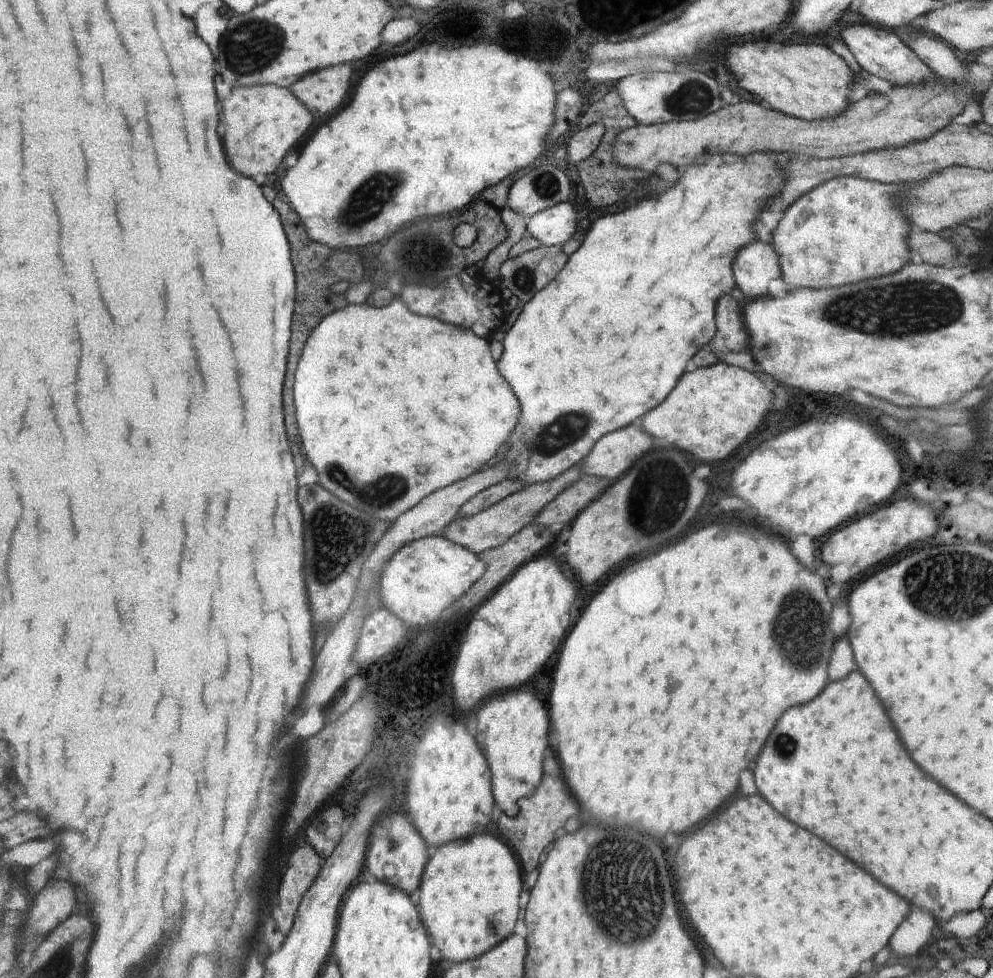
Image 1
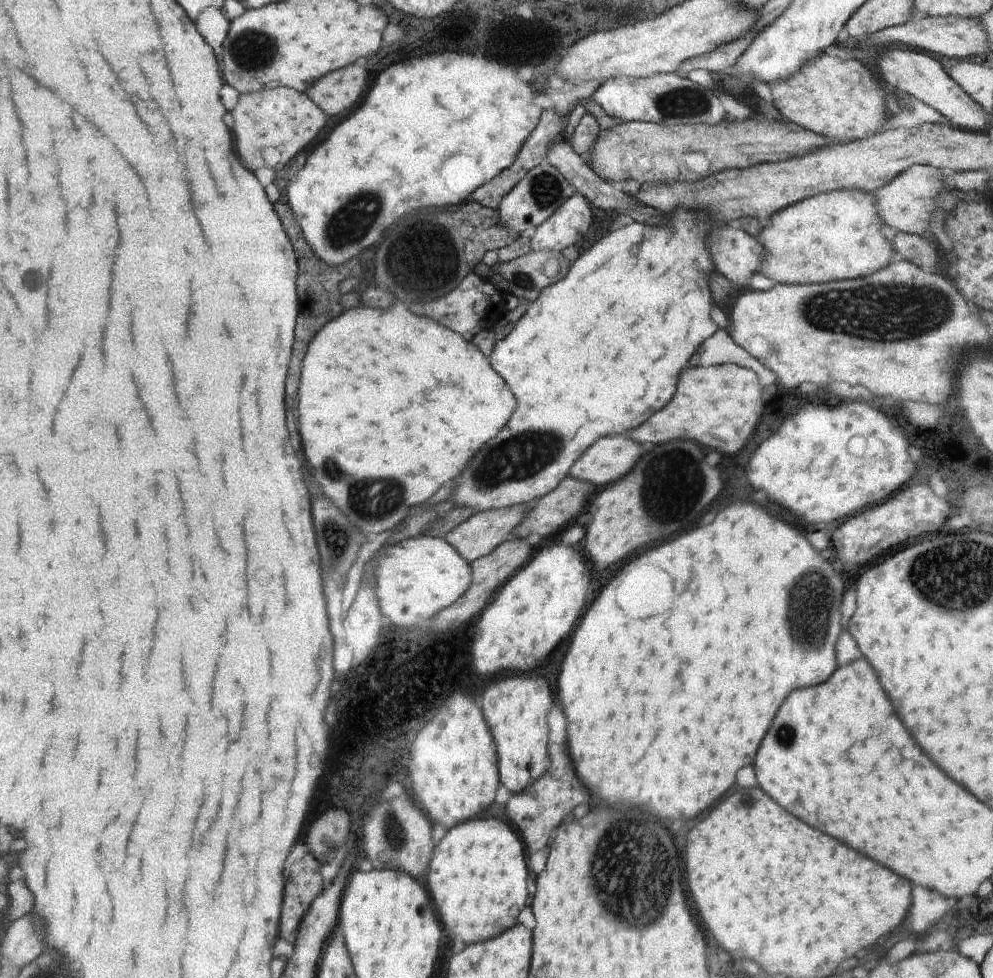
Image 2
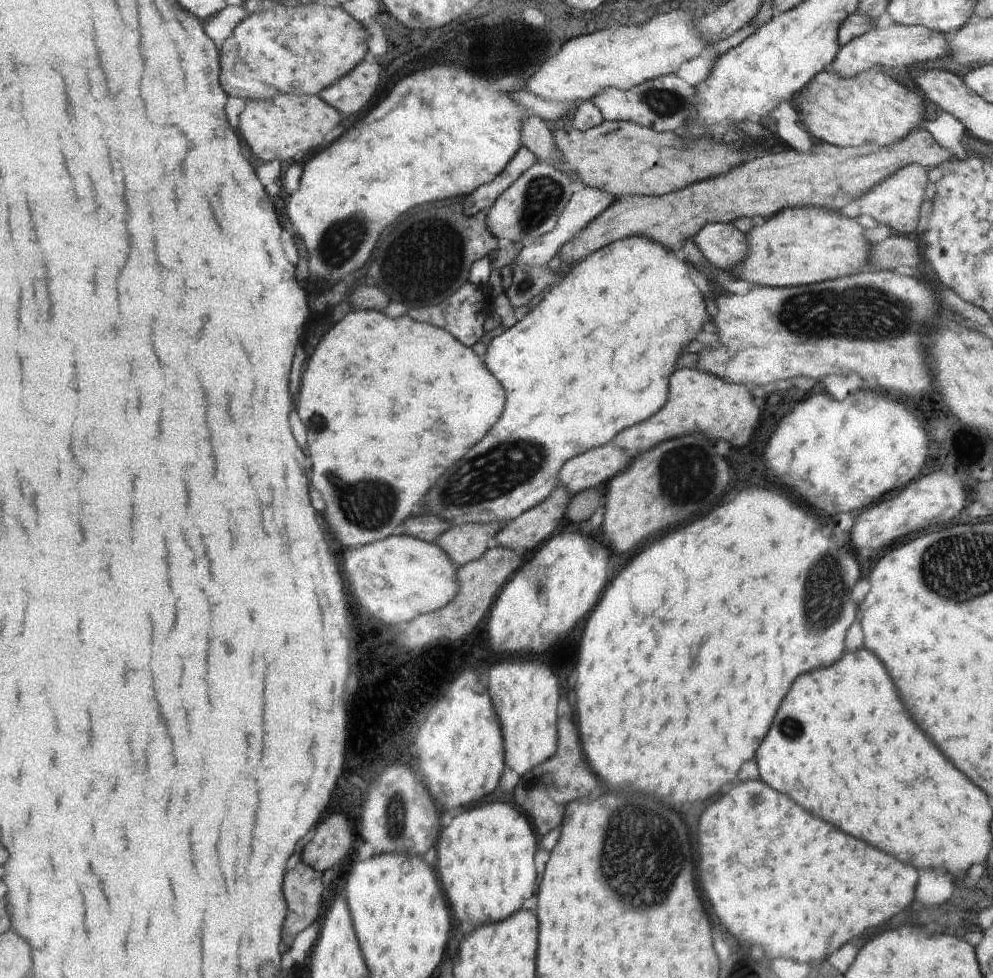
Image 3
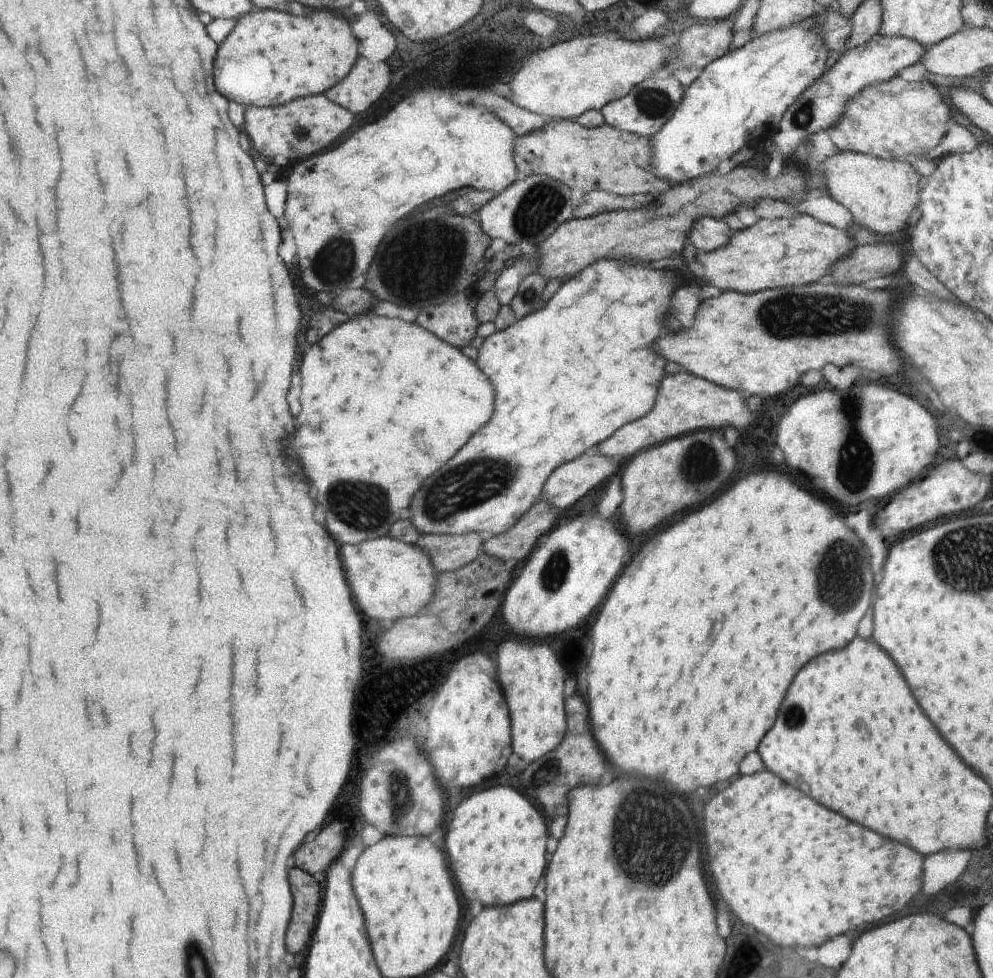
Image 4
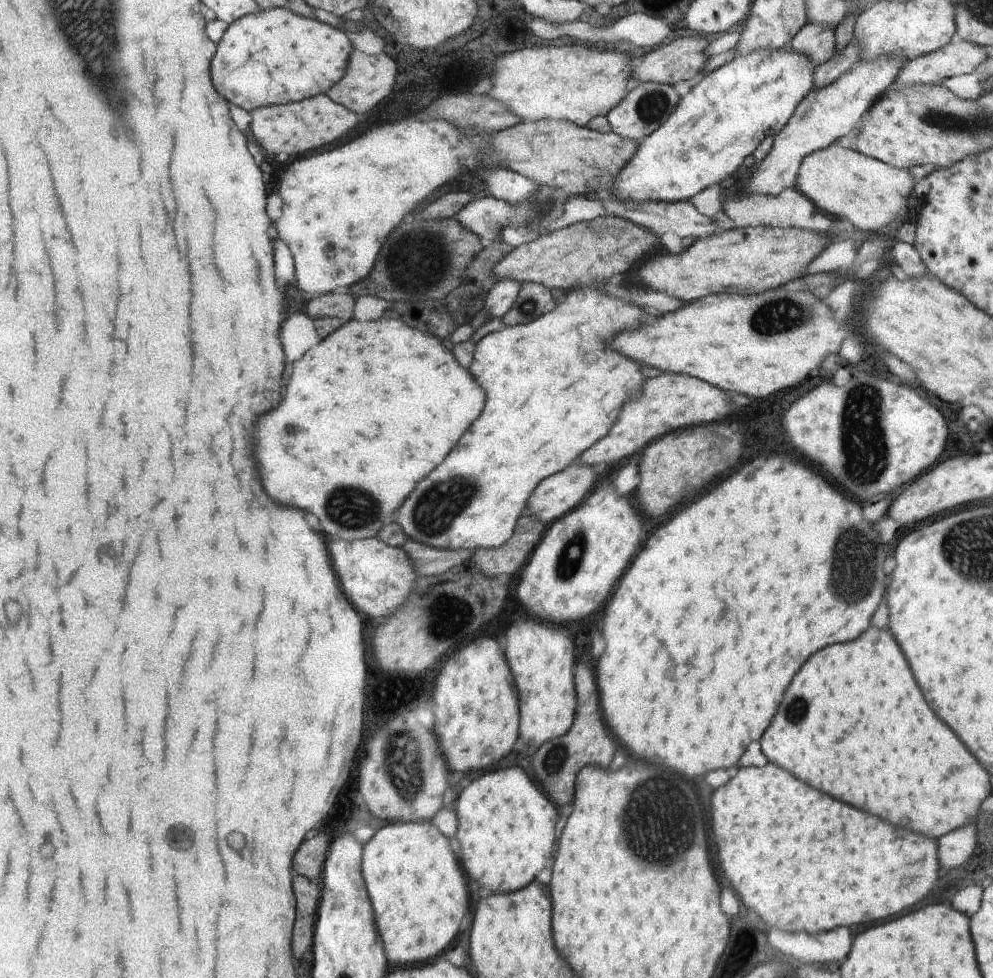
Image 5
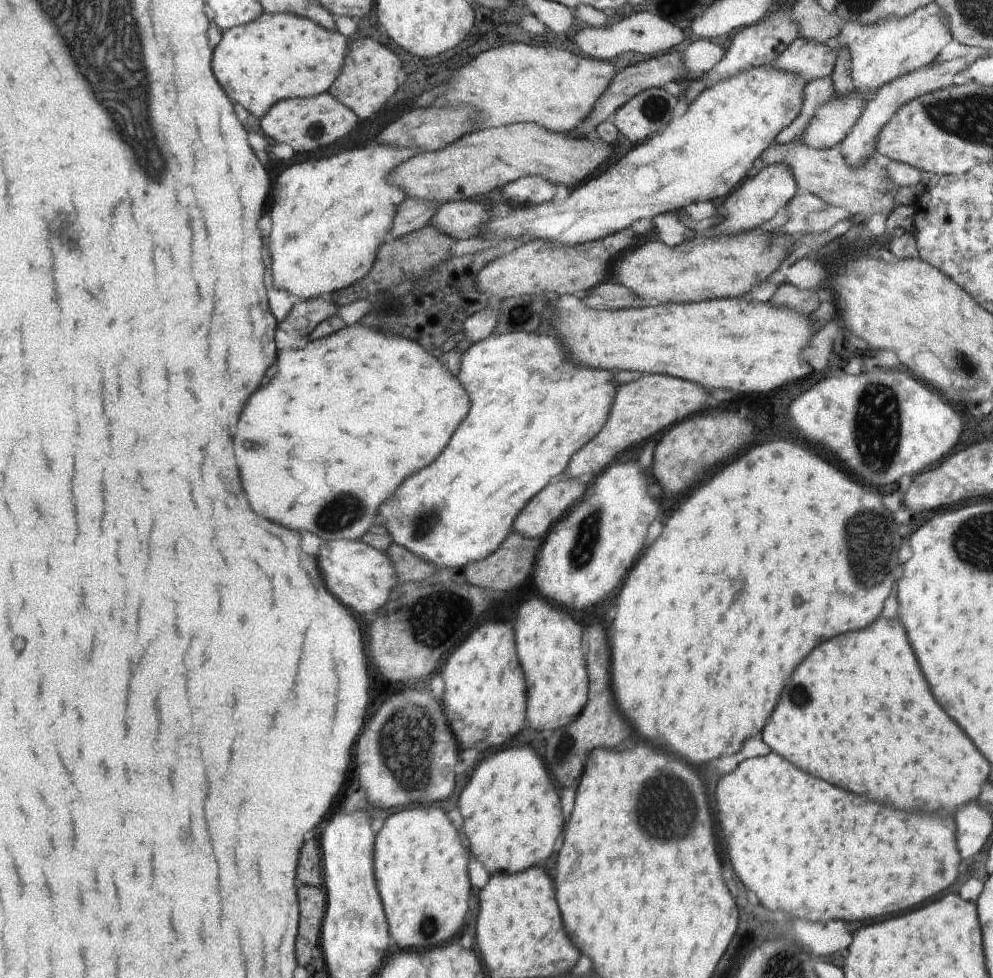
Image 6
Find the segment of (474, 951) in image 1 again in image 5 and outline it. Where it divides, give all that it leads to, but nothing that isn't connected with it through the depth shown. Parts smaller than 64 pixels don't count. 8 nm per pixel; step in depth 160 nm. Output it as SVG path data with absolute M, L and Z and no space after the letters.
M520 768L486 772L478 780L470 782L470 786L462 790L455 809L460 822L456 833L455 850L468 880L475 880L480 884L480 888L488 889L494 894L516 892L536 880L537 874L550 860L552 846L556 842L556 828L554 828L558 822L556 808L552 800L542 794L540 787L536 788L530 777L528 779Z

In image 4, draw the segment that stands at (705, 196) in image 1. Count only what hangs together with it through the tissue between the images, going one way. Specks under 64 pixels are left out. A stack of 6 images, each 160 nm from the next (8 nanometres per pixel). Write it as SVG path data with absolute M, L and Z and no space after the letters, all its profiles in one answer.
M602 258L602 260L598 260L592 266L582 270L577 277L563 281L562 286L545 302L541 309L518 319L512 326L486 337L478 349L479 356L475 363L494 385L494 414L477 433L470 437L466 446L462 446L462 450L458 450L458 454L454 454L454 458L450 458L450 462L446 462L446 466L442 466L430 478L426 478L426 482L422 484L418 494L414 494L409 504L409 510L411 512L410 520L416 530L419 530L422 535L459 535L477 532L489 537L505 533L540 500L542 487L554 469L568 461L573 461L577 456L583 455L587 448L592 448L596 444L599 445L603 440L611 437L621 426L646 416L653 409L659 386L666 376L664 366L668 362L654 352L654 342L660 337L660 332L665 330L662 322L670 310L670 298L680 284L680 278L672 271L646 268L640 262L635 263L632 260Z

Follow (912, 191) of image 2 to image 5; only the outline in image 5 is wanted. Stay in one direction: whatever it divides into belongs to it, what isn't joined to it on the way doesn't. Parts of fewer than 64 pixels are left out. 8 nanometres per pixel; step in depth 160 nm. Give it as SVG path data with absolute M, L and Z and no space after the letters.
M838 142L826 148L807 154L801 162L797 189L805 194L819 210L833 218L847 218L852 232L871 232L873 235L884 232L886 226L905 211L907 200L914 196L916 180L909 169L899 169L878 159L860 154L857 150L843 148Z

